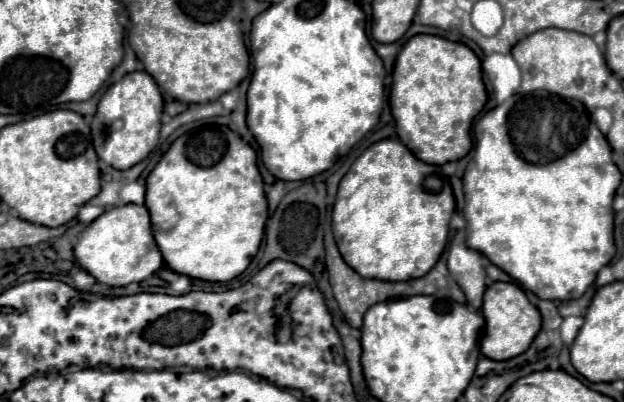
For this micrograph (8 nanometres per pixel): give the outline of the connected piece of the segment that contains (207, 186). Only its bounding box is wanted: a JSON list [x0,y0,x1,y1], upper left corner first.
[146,126,268,282]

